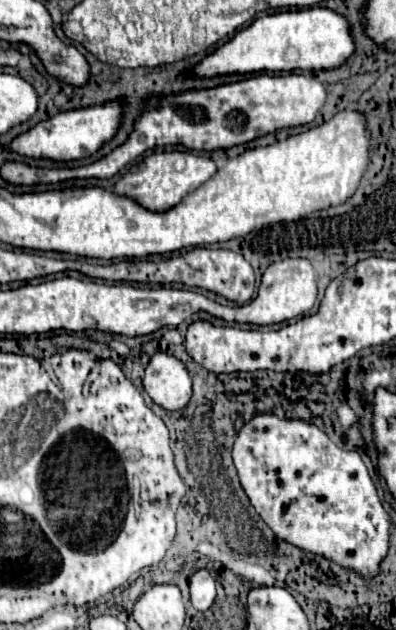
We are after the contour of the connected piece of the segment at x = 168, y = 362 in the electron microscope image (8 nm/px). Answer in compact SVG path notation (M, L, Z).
M156 353L146 367L144 389L160 407L178 411L192 397L192 377L180 359L168 353Z

